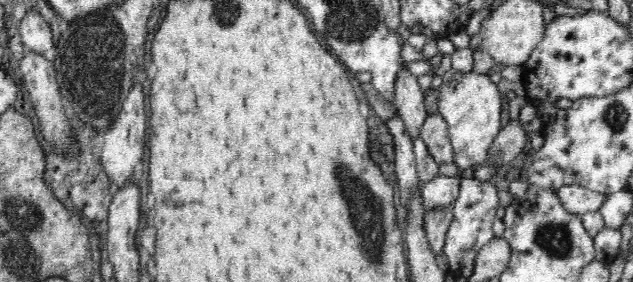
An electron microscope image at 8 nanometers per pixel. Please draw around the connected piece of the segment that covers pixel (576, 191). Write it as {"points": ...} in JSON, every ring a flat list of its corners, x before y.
{"points":[[576,184,562,187,556,193,565,211,581,217,584,213,599,211,607,199,607,195]]}

